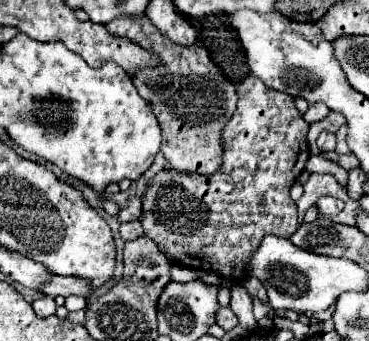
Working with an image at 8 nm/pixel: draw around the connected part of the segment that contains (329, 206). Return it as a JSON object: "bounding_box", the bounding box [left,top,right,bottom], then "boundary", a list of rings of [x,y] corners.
{"bounding_box":[316,197,344,215],"boundary":[[[320,197],[316,201],[316,207],[318,207],[318,213],[322,215],[338,215],[344,209],[344,201],[334,197]]]}

